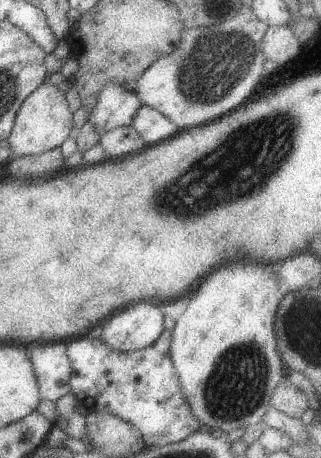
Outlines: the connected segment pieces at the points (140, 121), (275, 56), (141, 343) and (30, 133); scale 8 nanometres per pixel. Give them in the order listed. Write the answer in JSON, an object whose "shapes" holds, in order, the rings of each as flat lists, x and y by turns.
{"shapes":[[[144,104,136,113,131,125,140,133,148,146,169,139,181,130,176,123,173,123,158,109]],[[270,25,263,36,265,57,274,62,288,62,298,54,298,38,291,26]],[[140,302,114,314,102,330,102,339,117,351,135,351,151,344,165,331,162,304]],[[46,81,24,99,18,111,11,135,7,138,11,146,10,158,39,155,60,147,69,137,73,126,74,117,68,107,65,92,58,85]]]}

